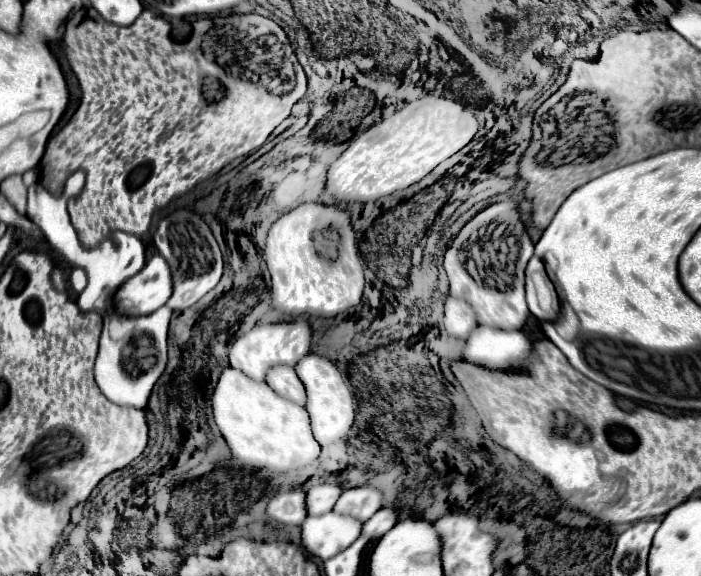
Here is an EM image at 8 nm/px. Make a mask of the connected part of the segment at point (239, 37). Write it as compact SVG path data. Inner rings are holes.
M80 9L66 23L64 45L66 45L64 55L68 57L70 67L76 73L78 81L80 81L82 101L80 101L80 107L76 109L76 113L72 115L72 119L66 123L66 127L62 127L56 137L50 137L46 153L44 153L44 159L42 159L42 173L48 177L48 179L44 179L48 191L54 193L54 195L62 195L66 179L76 169L84 169L86 171L86 175L88 175L86 177L88 179L86 187L84 187L84 191L78 197L68 199L68 213L70 213L72 225L74 225L74 229L76 229L76 233L80 237L80 243L84 247L90 247L90 249L98 247L114 231L126 231L126 233L132 233L136 237L146 235L150 231L150 223L152 223L152 217L154 217L156 211L160 211L162 207L166 207L176 197L192 191L200 181L210 179L212 175L216 175L224 165L232 163L234 159L238 159L242 155L250 155L256 149L260 149L268 141L268 137L272 135L272 131L286 117L290 117L292 105L298 99L302 99L307 91L307 77L304 75L302 67L298 65L298 61L296 61L292 45L286 39L286 33L282 31L282 27L276 21L272 21L268 17L260 17L260 15L226 15L226 17L196 19L192 23L192 35L190 35L190 39L184 41L184 43L176 43L172 39L172 33L170 33L170 23L164 17L156 15L154 11L146 9L132 25L118 27L114 23L104 21L94 9Z

